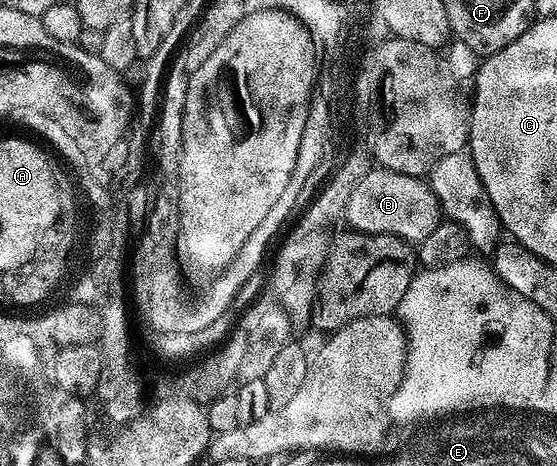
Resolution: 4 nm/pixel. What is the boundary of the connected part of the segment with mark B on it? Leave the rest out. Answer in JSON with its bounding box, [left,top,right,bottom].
[343,168,443,242]

